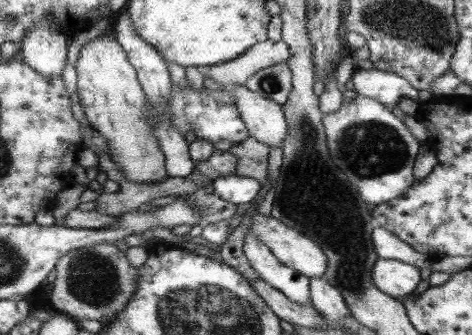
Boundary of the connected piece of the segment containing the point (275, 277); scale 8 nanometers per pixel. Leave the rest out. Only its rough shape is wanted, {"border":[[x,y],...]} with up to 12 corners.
{"border":[[253,234],[243,253],[258,279],[312,305],[309,279],[279,263]]}

